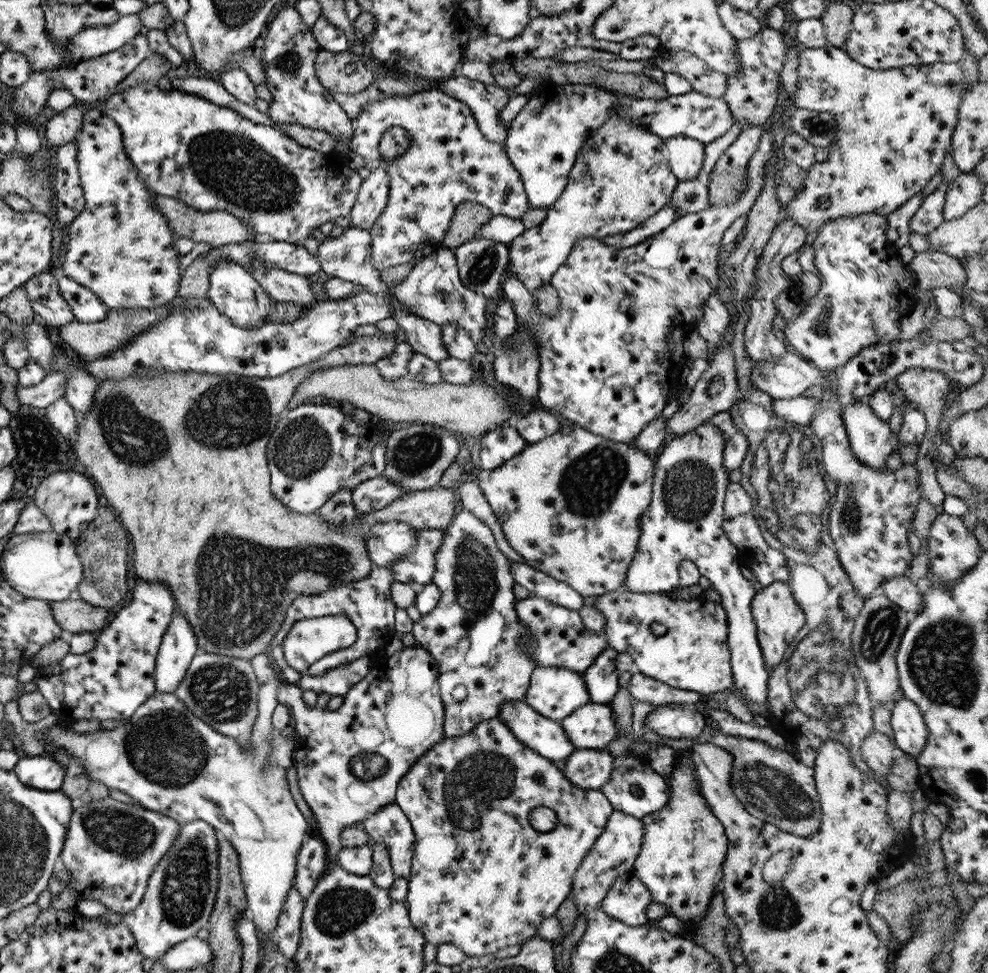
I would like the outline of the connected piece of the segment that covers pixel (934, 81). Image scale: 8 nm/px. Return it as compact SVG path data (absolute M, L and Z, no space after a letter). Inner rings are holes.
M829 46L806 48L798 55L798 81L794 106L808 110L828 112L838 122L838 139L829 148L828 159L816 161L806 171L802 187L796 189L794 199L782 205L780 222L785 216L802 227L806 235L818 233L824 222L842 216L881 214L888 216L904 206L912 196L924 189L928 181L938 174L946 158L964 86L959 63L908 65L902 68L876 70L868 68L848 56L842 48Z

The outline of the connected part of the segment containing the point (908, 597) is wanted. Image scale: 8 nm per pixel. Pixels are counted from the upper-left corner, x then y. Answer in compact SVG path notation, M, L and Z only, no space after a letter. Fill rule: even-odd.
M904 575L896 578L890 578L884 582L877 592L882 592L894 604L900 606L906 612L918 614L924 608L924 588L921 585L913 584L912 581Z

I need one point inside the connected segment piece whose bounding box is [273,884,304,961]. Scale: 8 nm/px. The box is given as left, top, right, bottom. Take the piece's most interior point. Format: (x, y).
(287, 936)

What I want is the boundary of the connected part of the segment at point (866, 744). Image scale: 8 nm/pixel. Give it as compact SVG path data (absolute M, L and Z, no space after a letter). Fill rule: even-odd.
M874 730L870 733L860 747L860 754L864 762L871 768L871 773L878 777L878 780L886 781L890 774L890 766L897 756L896 744L888 736Z

